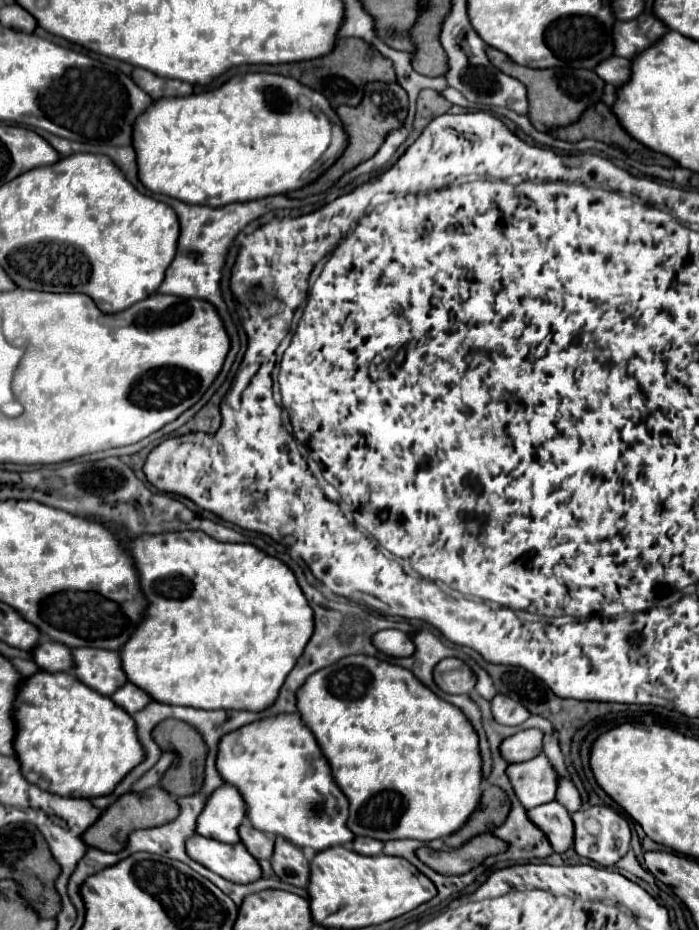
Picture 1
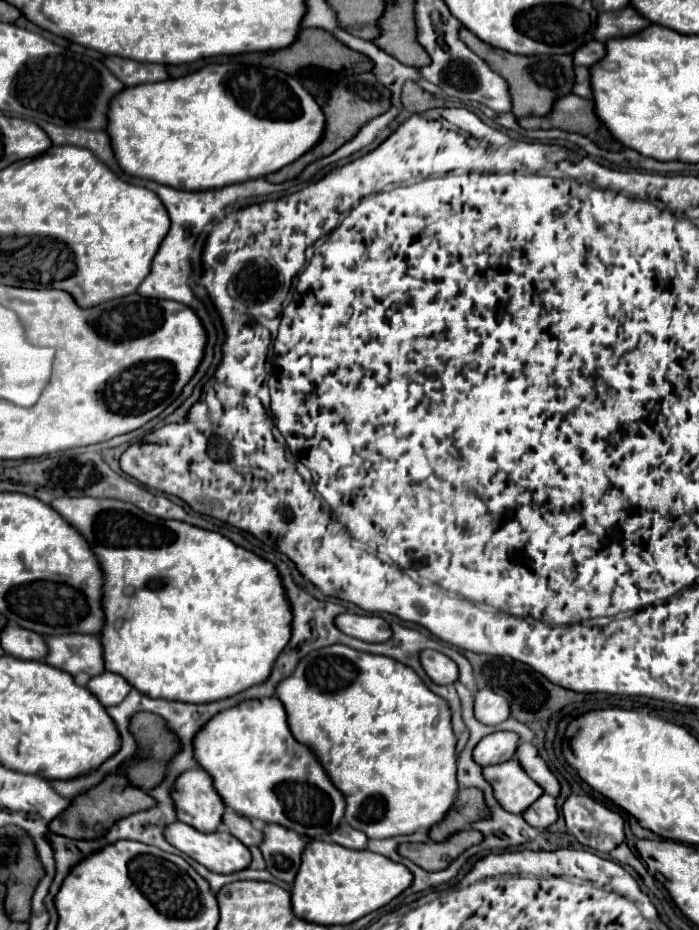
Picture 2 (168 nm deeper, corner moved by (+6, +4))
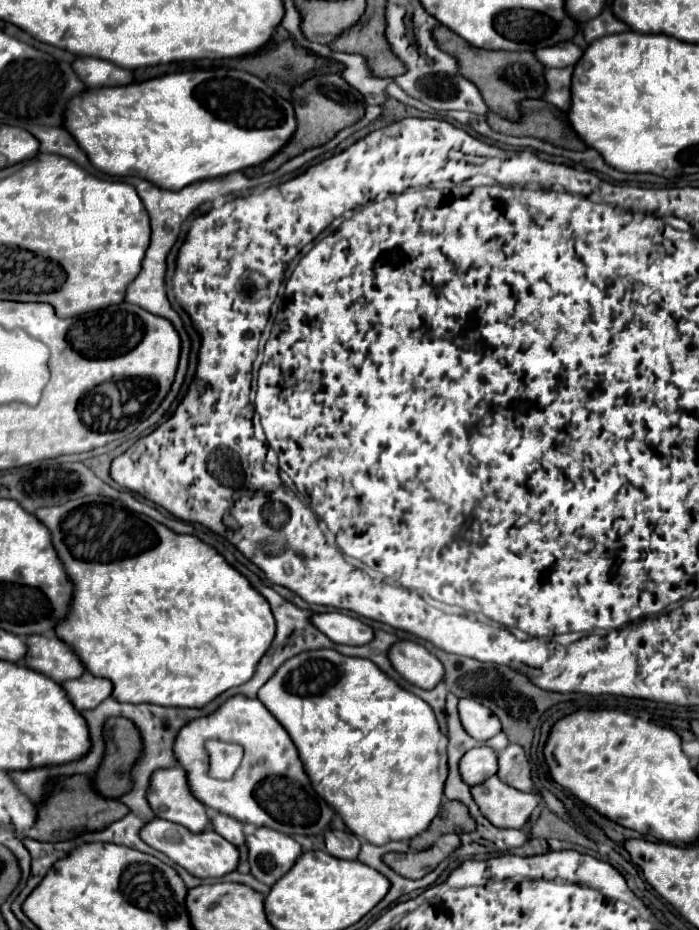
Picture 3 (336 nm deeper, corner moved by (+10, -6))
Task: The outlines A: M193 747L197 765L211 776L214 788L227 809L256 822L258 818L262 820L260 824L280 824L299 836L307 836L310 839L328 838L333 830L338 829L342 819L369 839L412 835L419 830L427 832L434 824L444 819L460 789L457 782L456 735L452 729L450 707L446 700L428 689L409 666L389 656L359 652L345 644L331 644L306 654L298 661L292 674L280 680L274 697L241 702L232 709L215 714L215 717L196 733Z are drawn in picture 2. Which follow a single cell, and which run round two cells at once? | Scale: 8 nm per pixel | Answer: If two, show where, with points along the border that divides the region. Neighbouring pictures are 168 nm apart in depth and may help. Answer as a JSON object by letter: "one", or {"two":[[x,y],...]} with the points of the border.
{"A":{"two":[[274,697],[283,706],[291,733],[311,751],[331,783],[343,796],[344,818]]}}

